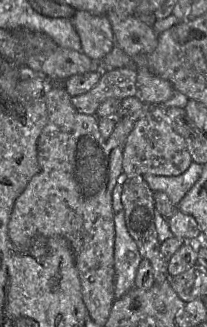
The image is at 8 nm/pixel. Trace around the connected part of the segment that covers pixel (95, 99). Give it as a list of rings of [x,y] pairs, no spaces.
[[[135,67],[102,71],[99,82],[87,93],[71,97],[75,109],[86,115],[96,115],[99,105],[108,98],[124,100],[137,96]]]

